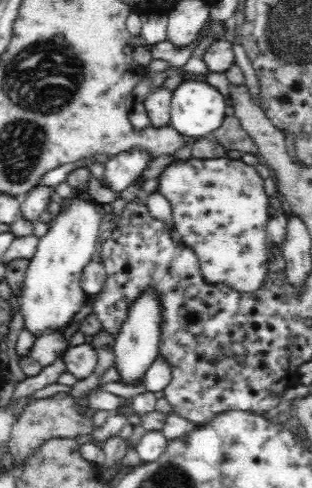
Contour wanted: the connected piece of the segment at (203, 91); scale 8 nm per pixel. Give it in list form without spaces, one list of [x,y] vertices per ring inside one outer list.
[[[188,76],[173,90],[169,125],[186,138],[212,137],[228,115],[229,111],[222,94],[206,81],[198,81],[194,79],[194,76]]]

